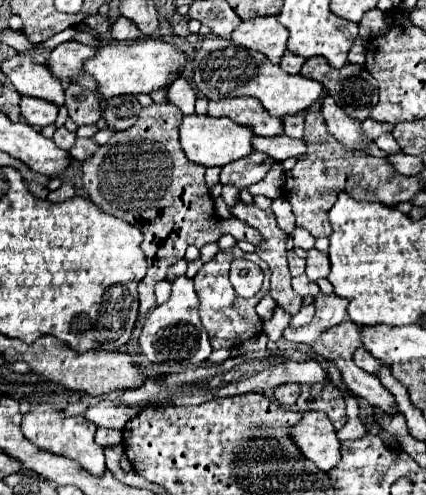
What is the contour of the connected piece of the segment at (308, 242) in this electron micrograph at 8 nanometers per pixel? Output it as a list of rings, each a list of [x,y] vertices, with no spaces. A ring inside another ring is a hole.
[[[296,227],[292,239],[294,239],[294,245],[296,245],[296,247],[302,247],[302,249],[306,249],[306,251],[308,251],[310,247],[314,247],[314,237],[312,237],[306,229]]]

